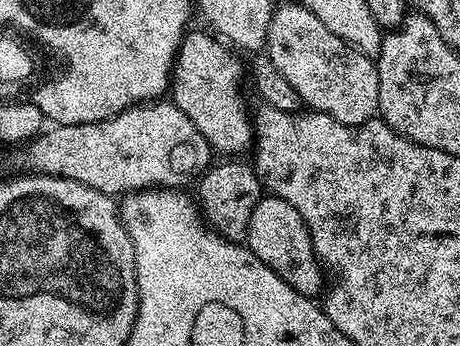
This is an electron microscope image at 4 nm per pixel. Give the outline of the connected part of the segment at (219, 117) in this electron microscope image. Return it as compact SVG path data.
M205 28L187 32L183 36L178 53L174 57L174 72L168 90L174 105L196 123L196 131L204 135L204 139L211 147L211 150L218 155L242 155L242 152L249 150L252 145L252 117L246 114L246 105L242 102L242 81L244 77L244 65L238 62L238 57L222 41L217 41L213 32Z

